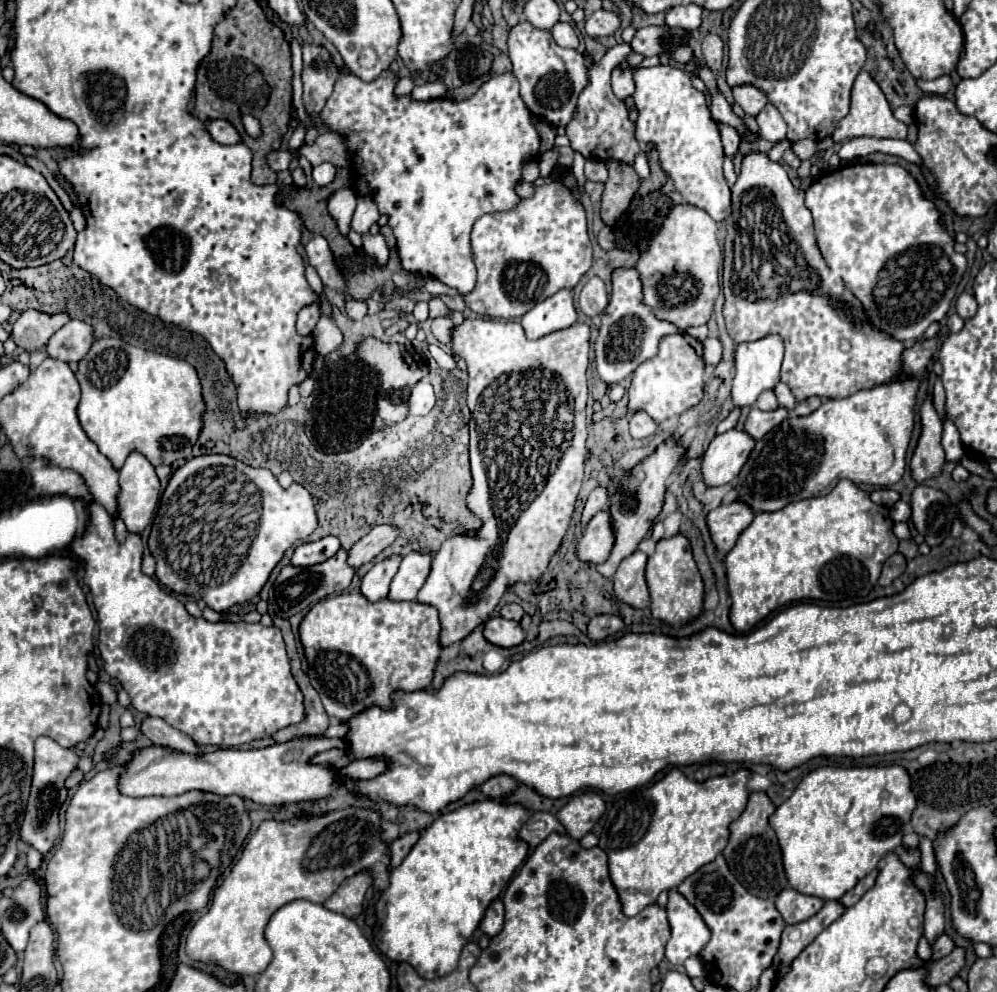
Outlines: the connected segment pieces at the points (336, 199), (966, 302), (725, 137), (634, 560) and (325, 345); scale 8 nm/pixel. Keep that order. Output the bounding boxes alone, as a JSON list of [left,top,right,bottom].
[[328,188,358,236],[956,294,978,320],[716,122,740,156],[614,550,650,608],[312,316,344,356]]

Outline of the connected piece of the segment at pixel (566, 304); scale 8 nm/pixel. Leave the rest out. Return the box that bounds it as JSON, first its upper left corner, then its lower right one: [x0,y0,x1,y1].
[520,290,576,340]

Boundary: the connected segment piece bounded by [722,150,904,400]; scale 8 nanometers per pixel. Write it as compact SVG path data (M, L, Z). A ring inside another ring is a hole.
M758 150L748 152L742 158L738 180L732 186L732 210L730 210L730 220L726 220L726 238L724 238L724 284L722 284L722 290L724 290L724 298L726 298L722 314L724 314L724 320L726 320L728 334L736 344L758 340L758 338L762 338L762 336L766 336L770 332L776 332L776 334L780 334L784 338L786 352L784 352L780 380L790 386L792 394L798 400L804 400L804 398L810 398L810 396L846 398L846 396L856 394L858 390L872 388L872 386L878 386L878 384L884 384L884 382L890 382L890 380L902 376L900 374L900 354L904 350L904 344L894 340L894 338L890 338L890 336L886 336L880 330L874 330L872 324L868 322L866 314L864 314L862 304L844 288L842 280L836 274L830 274L830 268L826 266L826 262L824 262L824 258L822 258L822 254L820 254L820 250L816 246L812 216L810 216L810 210L804 206L804 192L790 182L790 178L788 178L786 170L782 168L782 164L772 162L766 152L758 152Z

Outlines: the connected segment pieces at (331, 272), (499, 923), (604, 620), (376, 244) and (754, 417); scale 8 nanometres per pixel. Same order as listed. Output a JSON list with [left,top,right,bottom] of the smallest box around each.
[[306,236,346,290],[480,900,504,938],[586,616,624,642],[362,234,388,268],[744,406,790,440]]

